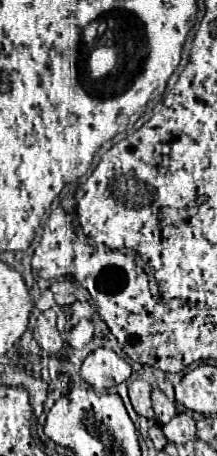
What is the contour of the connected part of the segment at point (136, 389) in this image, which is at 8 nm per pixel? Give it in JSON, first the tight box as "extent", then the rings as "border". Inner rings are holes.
{"extent":[129,378,153,416],"border":[[[137,378],[129,384],[129,398],[139,416],[153,416],[149,394],[151,394],[151,384],[147,380]]]}

